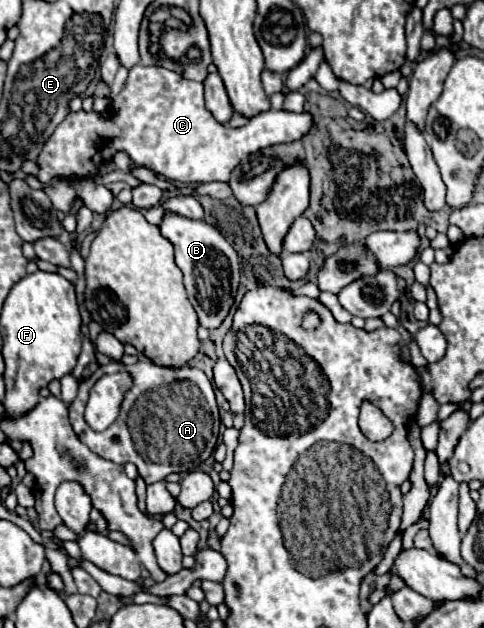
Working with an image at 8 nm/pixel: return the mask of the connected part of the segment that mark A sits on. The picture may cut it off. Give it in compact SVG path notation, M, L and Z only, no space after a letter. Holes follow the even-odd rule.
M138 360L132 366L124 366L118 362L100 366L90 378L82 380L78 396L70 404L70 424L78 434L78 438L98 456L102 456L104 460L112 460L116 464L126 462L136 464L138 474L144 478L144 482L152 484L164 480L172 472L186 474L198 468L198 464L204 462L216 446L220 416L212 384L202 370L192 366L184 370L172 370L156 366L150 360ZM118 370L126 370L134 378L134 386L128 390L124 398L124 412L120 412L118 420L112 424L110 430L94 432L84 420L84 406L88 400L88 392L102 374Z

